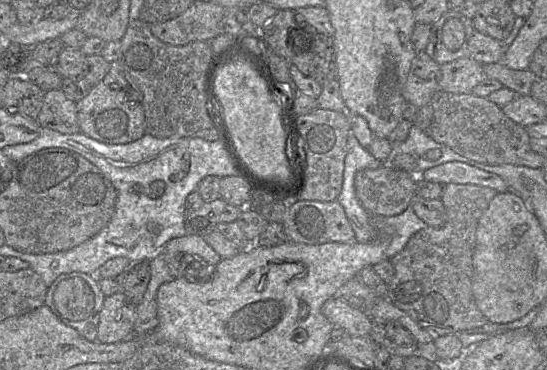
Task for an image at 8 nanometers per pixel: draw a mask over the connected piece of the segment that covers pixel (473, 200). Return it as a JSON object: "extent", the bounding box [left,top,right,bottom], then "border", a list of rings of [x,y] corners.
{"extent":[380,184,497,336],"border":[[[474,184],[444,185],[440,200],[447,214],[445,225],[441,228],[428,226],[415,233],[404,249],[390,259],[394,276],[389,284],[383,282],[380,293],[433,336],[463,332],[482,327],[489,322],[477,307],[472,293],[473,253],[479,220],[497,194],[490,187]]]}

